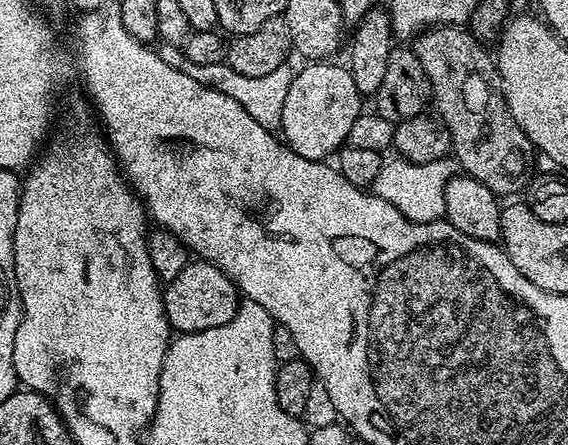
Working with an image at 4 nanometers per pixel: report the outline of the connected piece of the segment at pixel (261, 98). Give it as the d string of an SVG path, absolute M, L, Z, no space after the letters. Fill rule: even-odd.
M161 42L157 46L156 52L164 63L167 63L170 67L175 67L178 71L182 71L184 75L191 76L192 79L196 80L196 83L201 83L208 86L209 89L219 91L222 95L228 95L230 99L236 100L236 103L240 103L245 111L261 125L269 126L271 124L270 119L274 120L274 123L281 120L283 103L285 96L288 95L288 88L291 87L291 79L294 74L293 68L289 64L276 67L271 74L246 76L240 75L238 71L234 71L225 62L212 64L211 66L199 66L197 63L191 63L183 55L179 45Z

